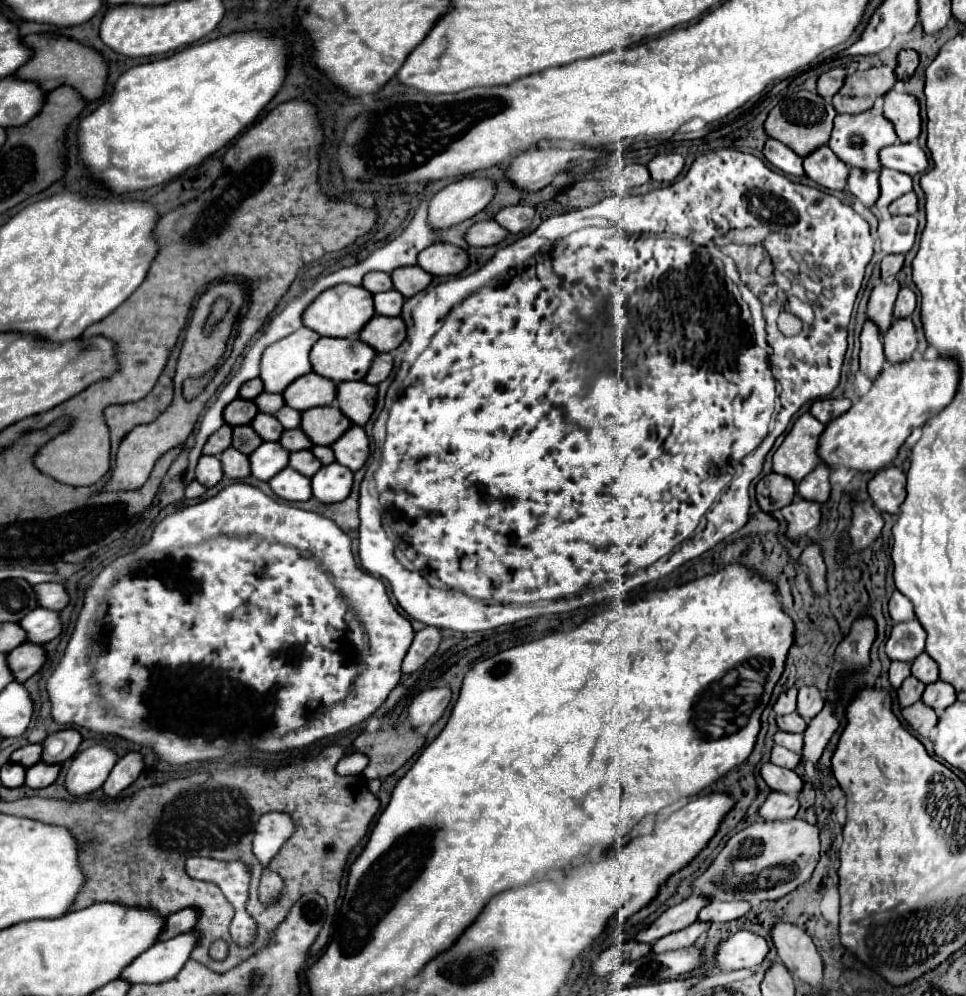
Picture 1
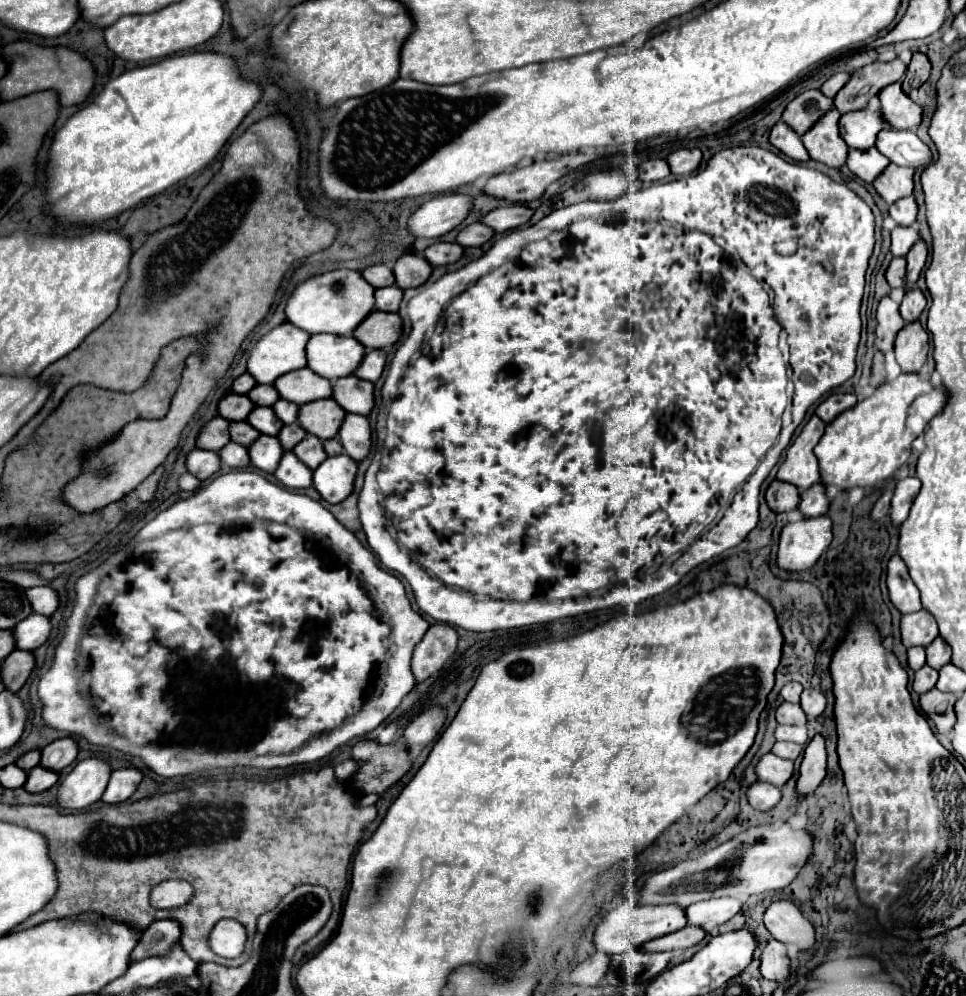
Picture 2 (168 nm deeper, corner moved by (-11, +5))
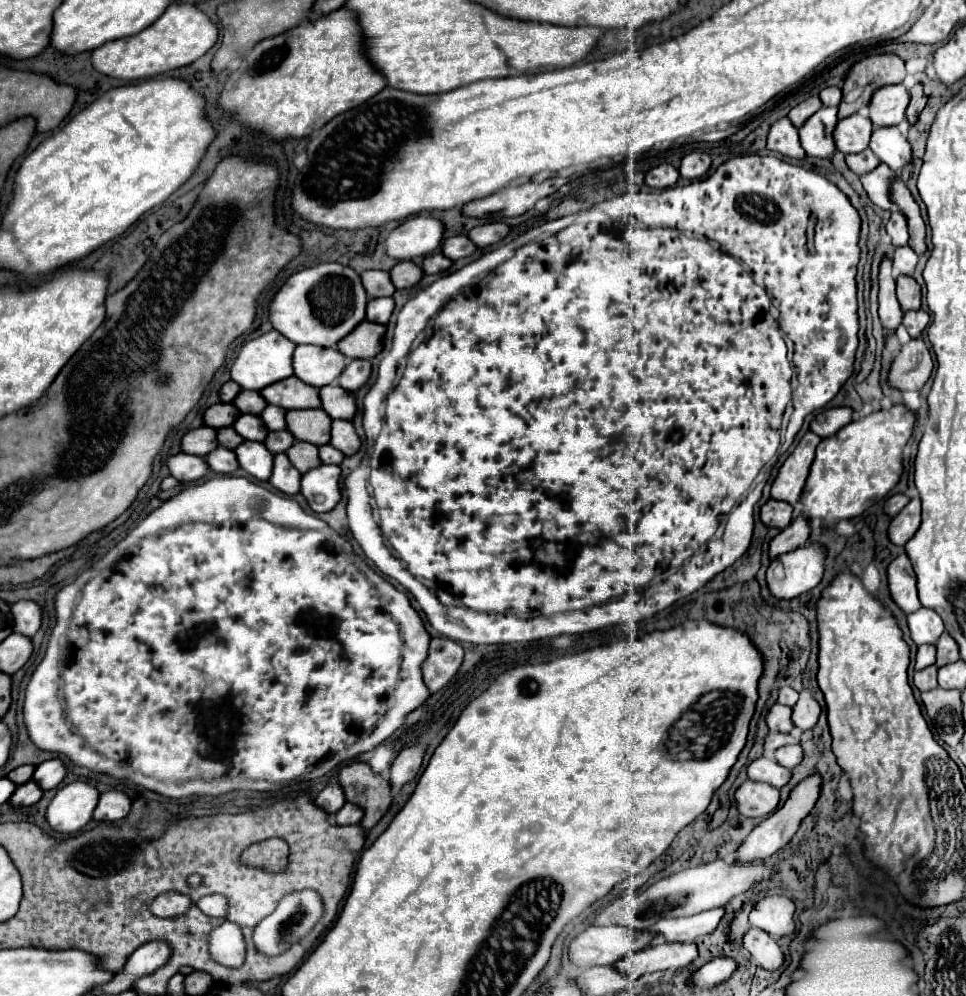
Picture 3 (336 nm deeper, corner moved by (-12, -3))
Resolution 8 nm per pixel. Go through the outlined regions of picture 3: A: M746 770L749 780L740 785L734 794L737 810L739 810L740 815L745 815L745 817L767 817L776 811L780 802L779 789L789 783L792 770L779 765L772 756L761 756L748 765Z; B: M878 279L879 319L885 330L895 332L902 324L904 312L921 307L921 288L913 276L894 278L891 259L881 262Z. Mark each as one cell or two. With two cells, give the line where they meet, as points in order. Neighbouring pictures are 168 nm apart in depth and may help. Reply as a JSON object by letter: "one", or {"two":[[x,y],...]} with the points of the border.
{"A":{"two":[[749,780],[768,782],[778,790]]},"B":{"two":[[895,278],[895,295],[900,307],[904,311]]}}

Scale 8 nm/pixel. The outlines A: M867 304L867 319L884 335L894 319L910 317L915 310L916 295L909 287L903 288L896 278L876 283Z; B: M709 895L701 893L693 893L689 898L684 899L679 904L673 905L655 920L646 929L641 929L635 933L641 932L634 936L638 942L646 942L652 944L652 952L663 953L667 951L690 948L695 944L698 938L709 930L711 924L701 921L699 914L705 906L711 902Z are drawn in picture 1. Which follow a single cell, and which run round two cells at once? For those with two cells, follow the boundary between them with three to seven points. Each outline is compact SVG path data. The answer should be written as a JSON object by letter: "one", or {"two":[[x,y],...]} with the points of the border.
{"A":{"two":[[902,287],[897,292],[893,304],[894,318]]},"B":{"two":[[698,919],[685,927],[667,933],[651,943]]}}

